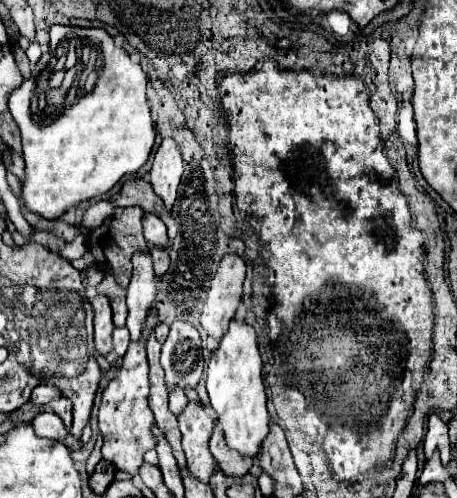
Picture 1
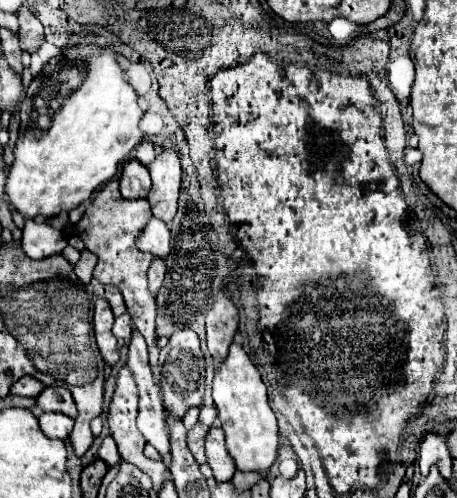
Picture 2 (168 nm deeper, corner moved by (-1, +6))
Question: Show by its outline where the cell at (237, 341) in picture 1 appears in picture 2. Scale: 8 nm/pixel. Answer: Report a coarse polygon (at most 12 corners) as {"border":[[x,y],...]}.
{"border":[[240,346],[212,398],[236,470],[268,472],[278,422]]}

